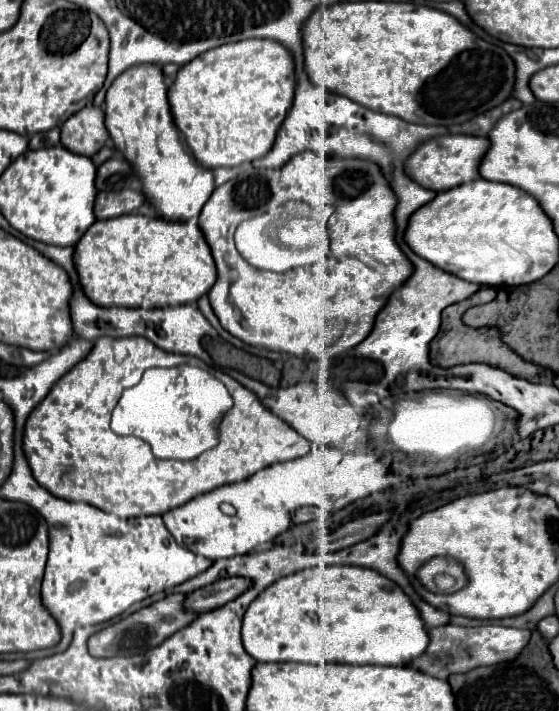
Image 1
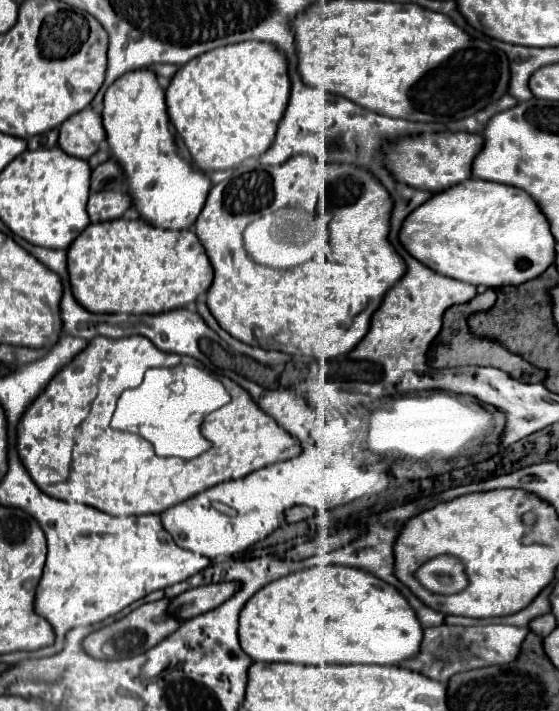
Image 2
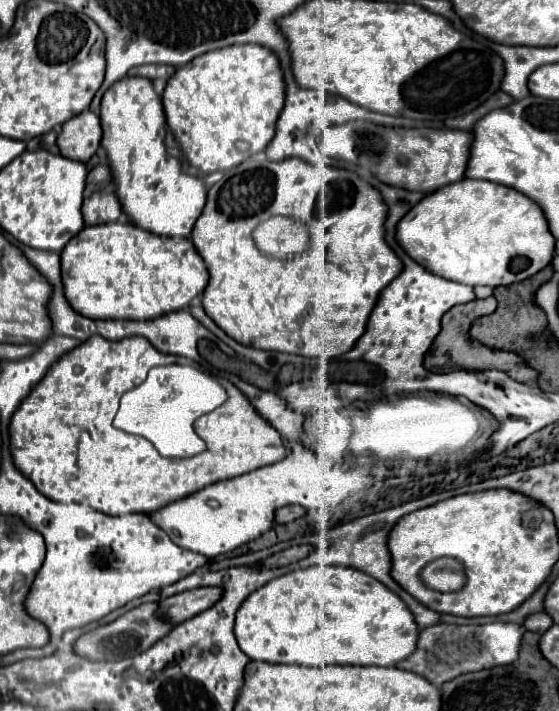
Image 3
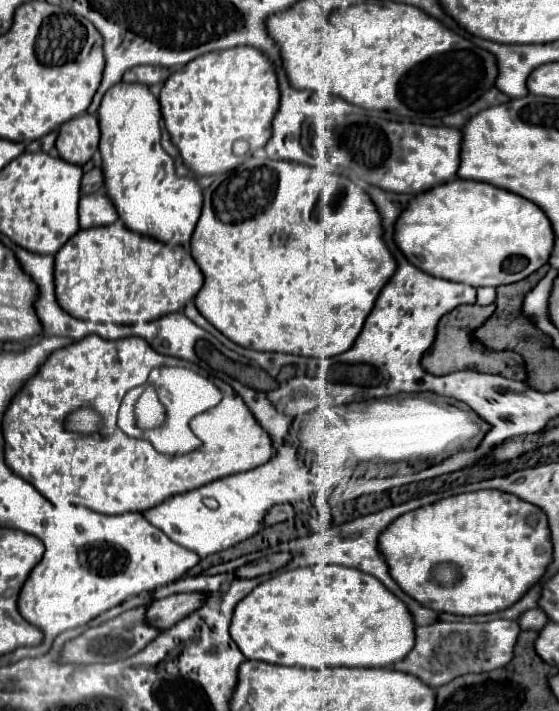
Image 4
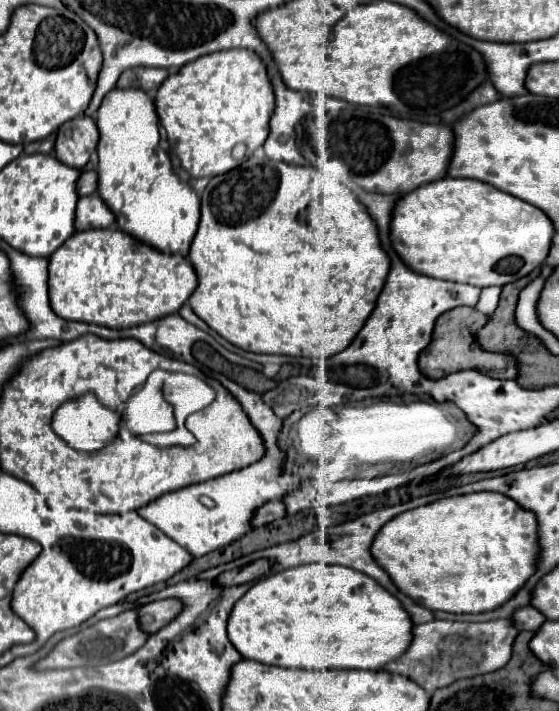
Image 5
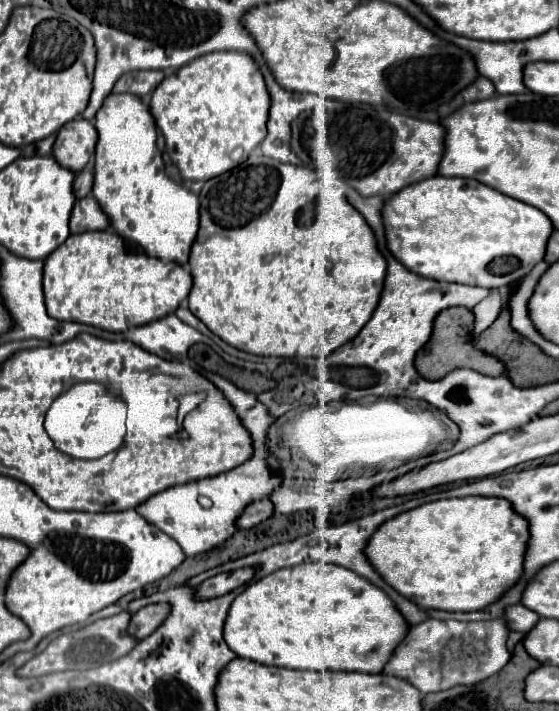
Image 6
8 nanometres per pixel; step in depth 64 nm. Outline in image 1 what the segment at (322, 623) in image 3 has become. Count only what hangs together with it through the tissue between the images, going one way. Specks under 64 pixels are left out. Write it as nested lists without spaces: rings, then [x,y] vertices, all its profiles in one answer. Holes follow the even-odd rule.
[[[316,566],[280,578],[248,606],[242,622],[242,644],[258,662],[406,666],[426,652],[430,636],[420,612],[412,608],[412,600],[392,580],[384,580],[370,568]]]

